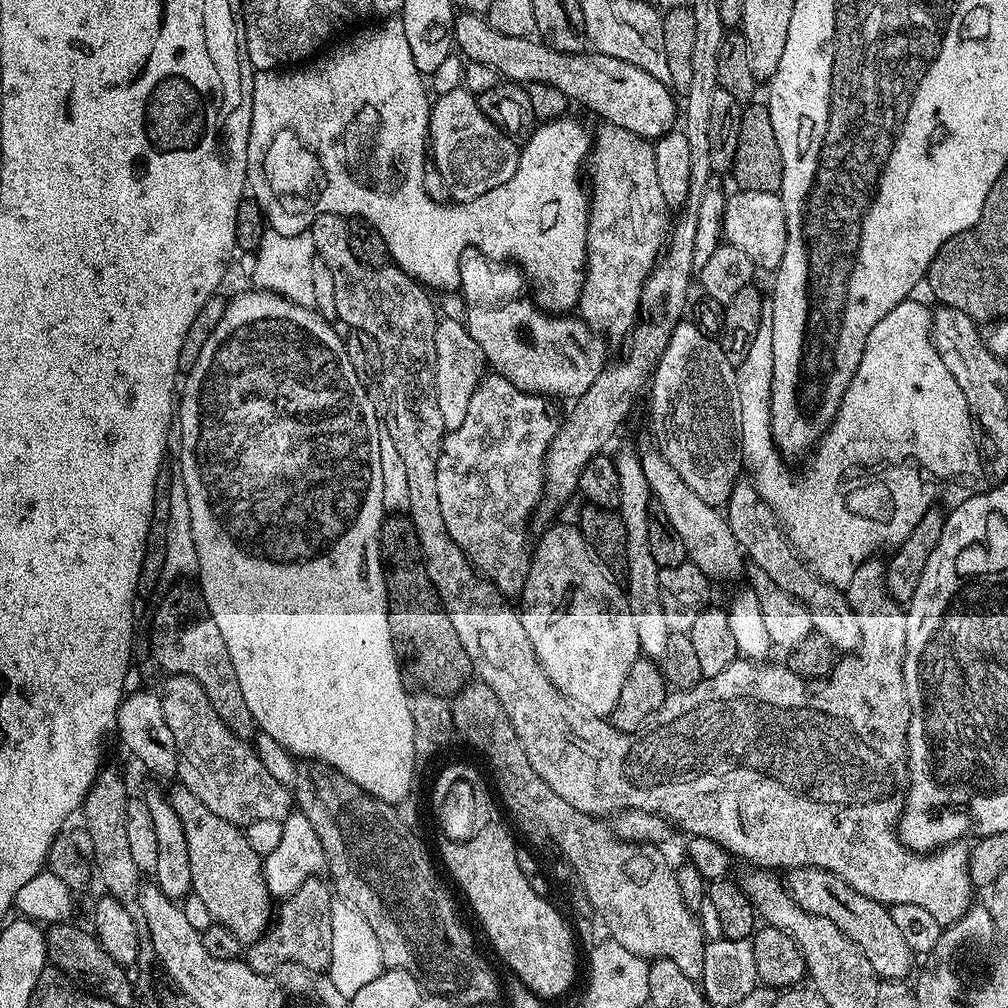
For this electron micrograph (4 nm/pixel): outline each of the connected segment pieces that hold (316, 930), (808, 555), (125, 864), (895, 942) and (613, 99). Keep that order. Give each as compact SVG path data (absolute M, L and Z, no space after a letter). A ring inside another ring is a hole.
M327 879L302 882L294 894L283 897L268 931L246 948L246 962L255 972L273 972L283 964L297 964L311 972L324 972L330 962L334 892Z
M916 298L903 300L898 306L894 306L894 310L890 310L890 314L886 314L886 318L882 318L882 322L878 322L878 326L874 326L874 330L870 330L870 338L866 342L866 350L862 354L862 362L858 366L858 370L854 374L854 378L850 382L850 386L846 390L846 394L840 403L840 409L836 411L836 416L832 419L832 427L825 432L824 437L820 439L818 447L815 449L814 455L811 457L812 469L805 474L801 480L792 481L790 477L784 473L782 457L776 450L776 445L772 443L772 427L770 426L770 386L772 385L772 318L771 315L765 314L760 319L758 326L758 334L754 338L754 342L748 348L748 353L739 361L736 368L736 385L738 386L738 406L740 407L740 454L742 457L743 467L746 469L747 475L755 484L758 494L770 506L770 510L775 514L777 520L780 521L781 528L784 529L784 535L788 537L792 543L793 549L798 553L801 560L826 583L834 585L835 588L847 589L850 578L854 578L854 570L858 570L858 566L864 560L873 559L877 555L876 552L883 544L892 544L898 546L910 534L910 530L914 530L914 526L918 526L918 522L922 522L922 514L926 514L926 510L930 510L937 503L936 500L944 492L944 487L949 484L948 492L955 498L963 497L965 494L976 496L979 492L985 491L986 479L984 476L982 462L980 461L981 449L976 444L977 429L974 427L974 419L966 402L966 397L958 388L954 377L942 362L942 358L938 358L938 350L932 344L932 312L924 304L919 304Z
M108 766L101 767L97 772L90 790L86 794L82 805L84 812L83 831L90 834L94 841L94 858L91 863L98 873L98 880L105 884L107 895L112 896L126 907L137 907L136 895L140 891L142 873L130 855L130 845L126 839L126 810L130 793L124 785L124 780Z
M793 868L787 876L786 888L793 903L804 912L834 922L834 926L846 934L846 938L850 938L862 954L866 954L877 977L900 980L911 970L914 959L912 947L904 941L898 926L894 926L894 918L885 905L874 902L874 898L866 898L866 894L858 894L854 886L821 868Z
M461 11L456 17L456 23L452 25L452 39L459 55L468 62L482 62L482 66L490 66L505 81L523 84L525 86L534 82L542 82L550 86L558 86L562 94L566 94L569 101L581 104L589 108L596 116L605 116L607 123L613 128L630 130L634 134L643 136L645 140L655 141L657 136L665 136L673 131L678 120L678 100L665 81L658 80L646 74L644 70L638 70L638 66L630 66L630 62L622 62L622 58L610 58L606 54L595 50L582 52L559 52L545 44L539 38L523 36L522 38L510 38L494 26L490 26L487 19L478 12Z

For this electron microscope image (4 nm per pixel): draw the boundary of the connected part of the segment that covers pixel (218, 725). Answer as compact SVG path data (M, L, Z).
M168 676L164 692L159 693L162 714L170 734L174 734L174 746L178 750L179 783L184 784L218 818L226 818L232 824L247 826L259 819L285 820L293 811L294 796L266 770L255 749L231 730L214 714L214 706L198 682L189 676Z

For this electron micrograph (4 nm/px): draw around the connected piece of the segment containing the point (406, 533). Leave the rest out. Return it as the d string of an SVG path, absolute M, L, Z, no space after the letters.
M388 514L381 522L380 564L384 567L384 581L388 595L390 638L394 642L396 658L400 662L401 669L409 677L412 675L424 687L421 689L425 693L434 696L452 696L460 692L474 676L470 654L466 654L466 650L462 647L454 625L450 623L450 618L444 612L434 582L430 582L430 574L426 570L426 562L422 554L422 546L418 542L418 534L414 530L414 522L407 514Z

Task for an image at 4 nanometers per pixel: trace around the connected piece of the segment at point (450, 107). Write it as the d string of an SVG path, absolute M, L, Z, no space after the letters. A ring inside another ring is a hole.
M463 86L437 95L431 101L428 113L430 160L436 163L436 172L453 201L473 200L514 178L522 151L521 145L516 143L482 114L476 96Z

